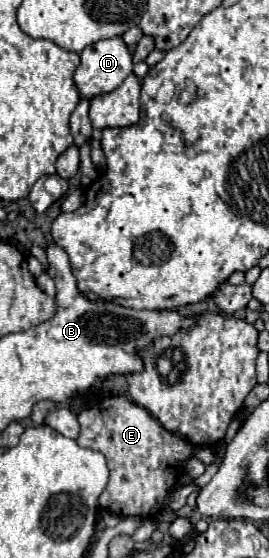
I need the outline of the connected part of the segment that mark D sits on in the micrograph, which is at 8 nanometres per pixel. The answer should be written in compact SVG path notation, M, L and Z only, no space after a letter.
M122 37L102 39L88 45L80 55L80 65L74 73L74 85L80 99L94 99L114 91L132 73L132 55Z

